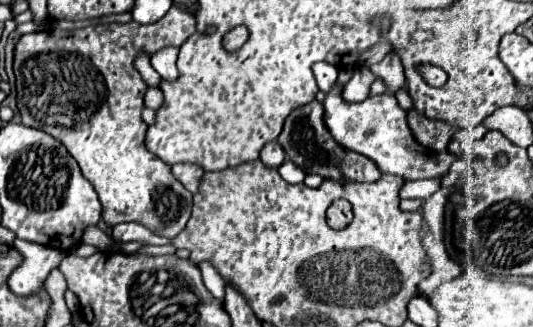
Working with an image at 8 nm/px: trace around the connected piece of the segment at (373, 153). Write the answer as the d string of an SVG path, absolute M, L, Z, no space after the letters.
M334 84L324 98L324 110L324 120L334 140L344 148L374 160L382 174L396 174L404 180L442 178L448 174L452 162L456 160L456 156L448 150L432 152L414 140L406 124L406 112L400 108L396 96L392 94L368 96L364 102L346 102L342 98L342 86Z

